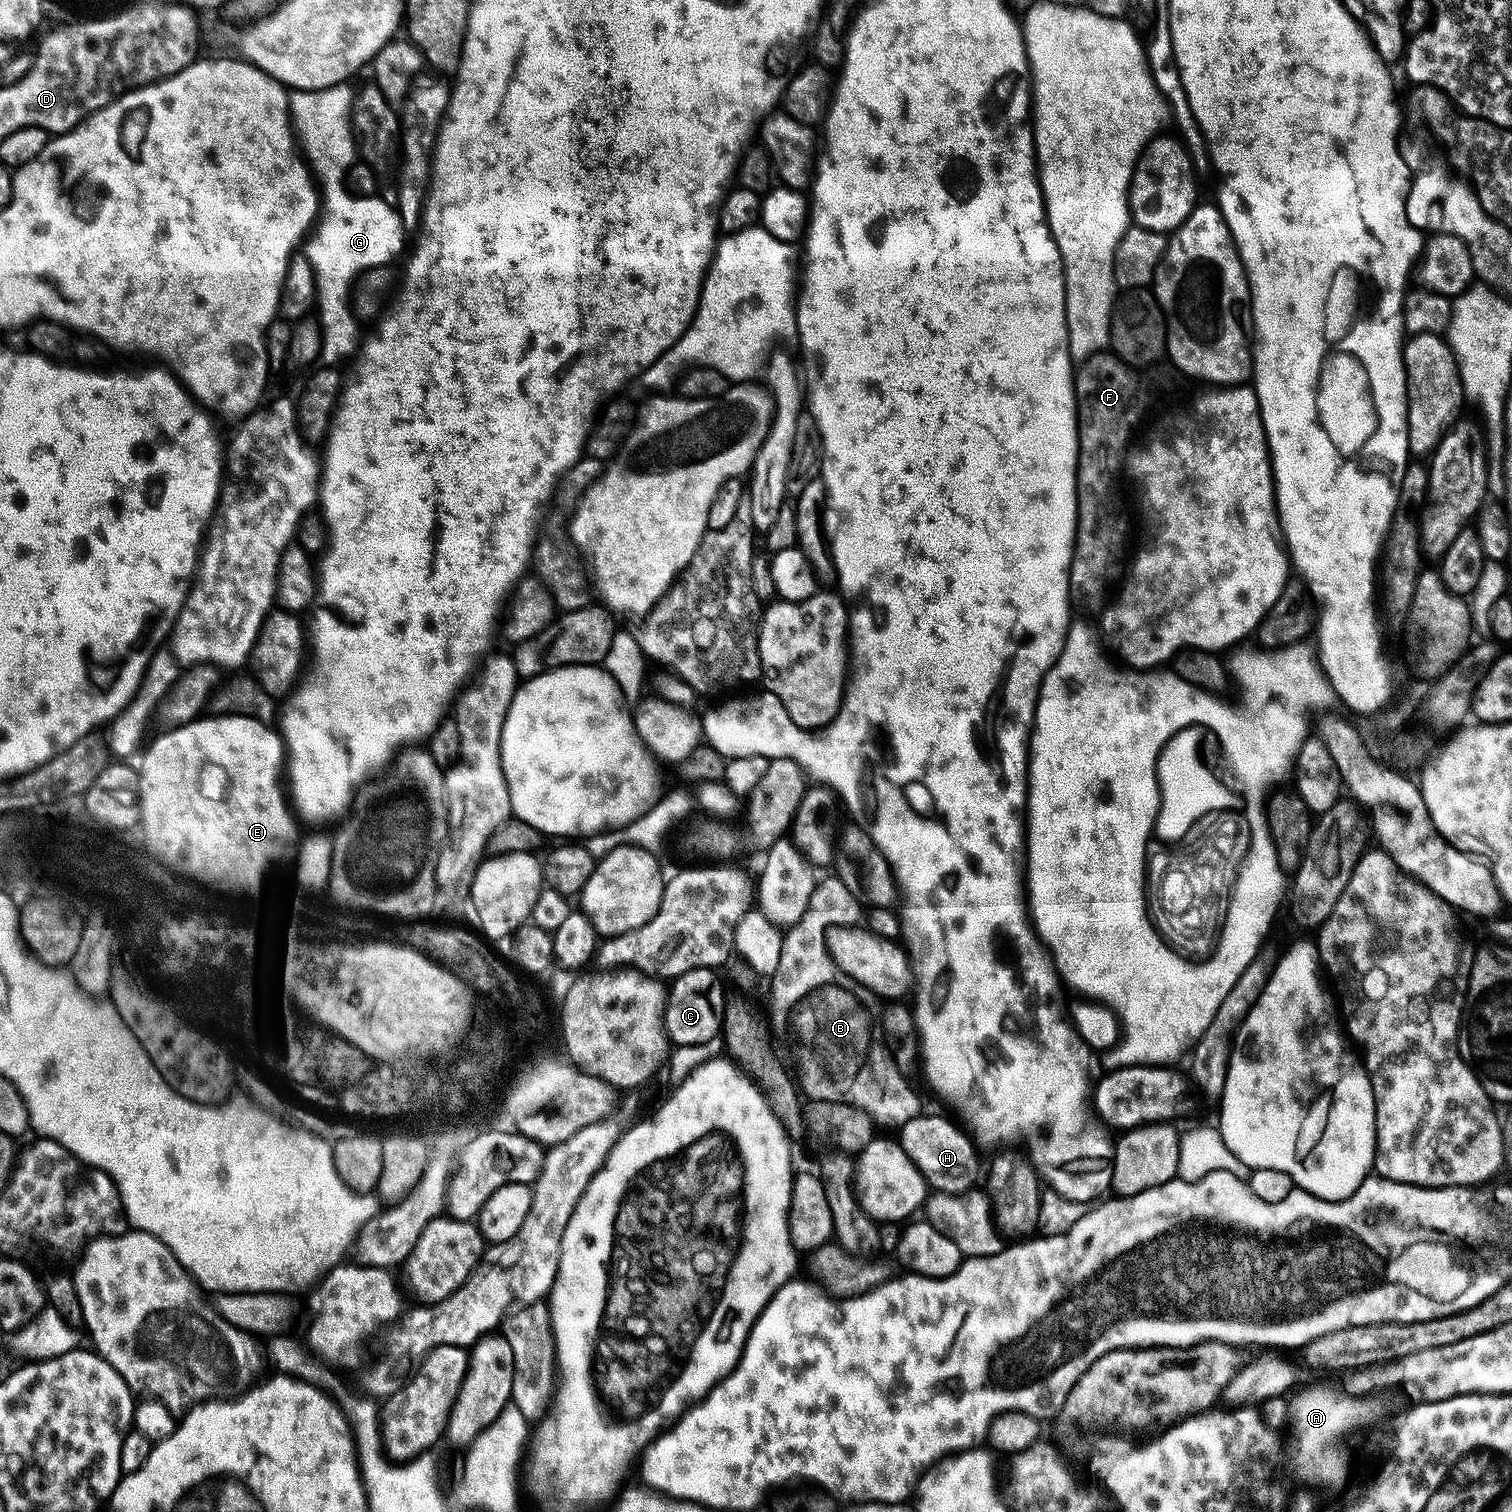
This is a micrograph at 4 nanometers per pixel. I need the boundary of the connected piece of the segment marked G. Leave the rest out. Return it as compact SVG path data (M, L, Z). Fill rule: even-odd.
M343 83L322 90L293 91L288 98L292 130L322 201L322 211L310 235L303 241L302 255L310 262L316 279L315 307L318 312L320 308L319 363L324 366L339 365L343 356L351 357L357 349L358 316L350 303L350 293L364 273L392 264L391 260L404 248L406 235L400 214L391 203L358 202L348 190L348 172L358 160L356 137L352 134L354 92L348 87Z

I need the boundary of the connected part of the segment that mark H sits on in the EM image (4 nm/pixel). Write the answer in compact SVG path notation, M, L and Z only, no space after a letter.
M927 1114L910 1118L910 1122L899 1128L898 1142L902 1150L906 1150L906 1158L918 1166L924 1179L935 1191L967 1194L977 1187L976 1179L982 1176L980 1160L976 1157L978 1148L969 1133L955 1119L952 1120Z

